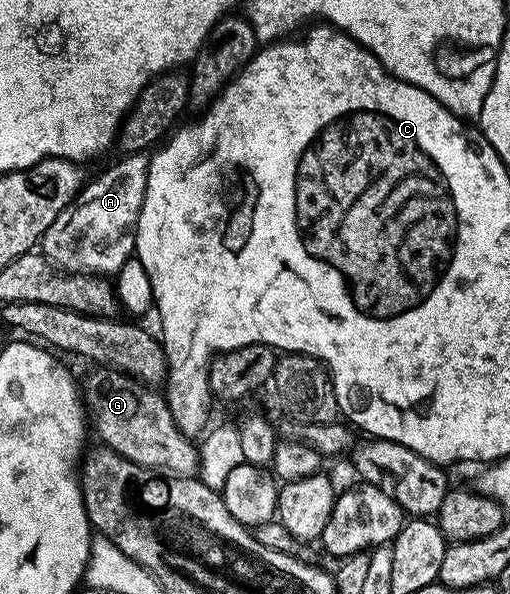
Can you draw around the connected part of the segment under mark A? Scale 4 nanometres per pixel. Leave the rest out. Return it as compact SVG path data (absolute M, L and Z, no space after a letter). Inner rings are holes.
M141 152L122 157L122 159L122 162L115 163L106 174L101 174L94 182L92 179L88 184L82 186L80 194L73 199L66 210L59 212L59 216L55 216L55 224L51 224L51 228L47 228L47 232L42 236L39 243L40 253L44 254L45 259L53 263L56 269L66 274L100 274L102 276L113 276L116 275L117 271L123 268L125 262L130 261L130 259L134 257L135 247L137 245L137 221L139 220L139 212L143 208L143 196L147 190L147 168L149 167L149 159ZM69 218L73 218L74 238L69 238Z

